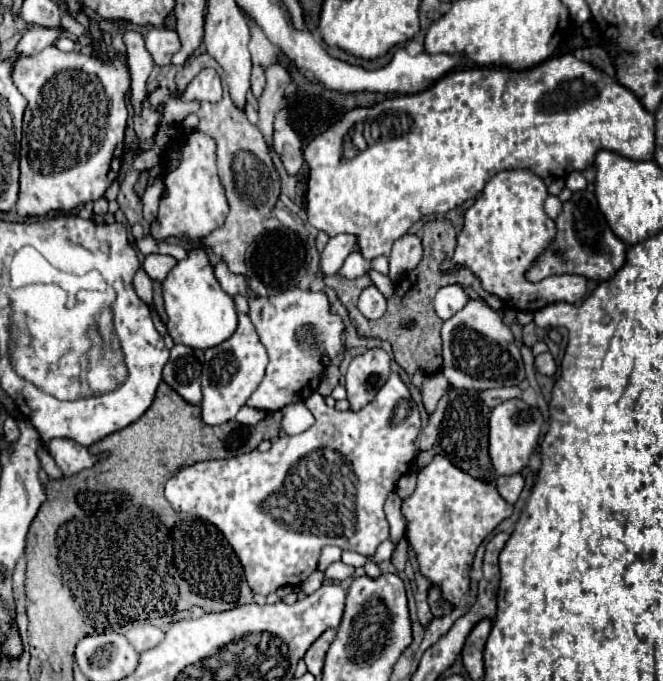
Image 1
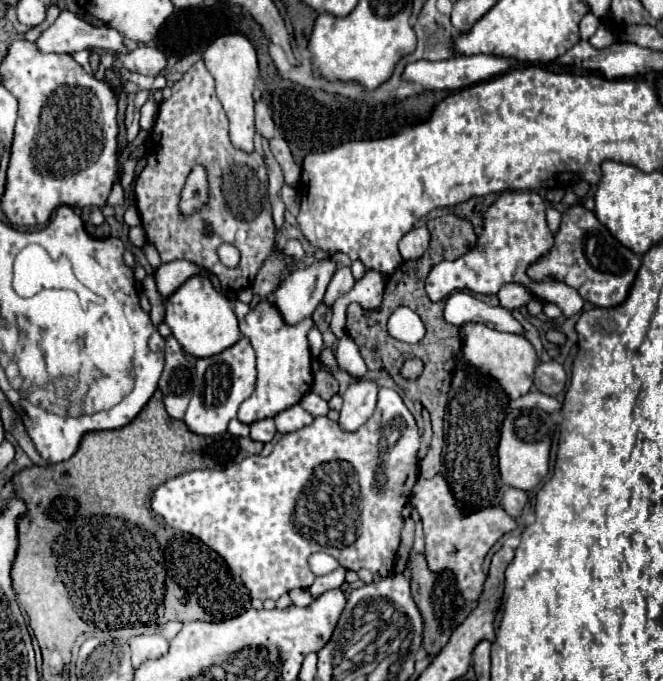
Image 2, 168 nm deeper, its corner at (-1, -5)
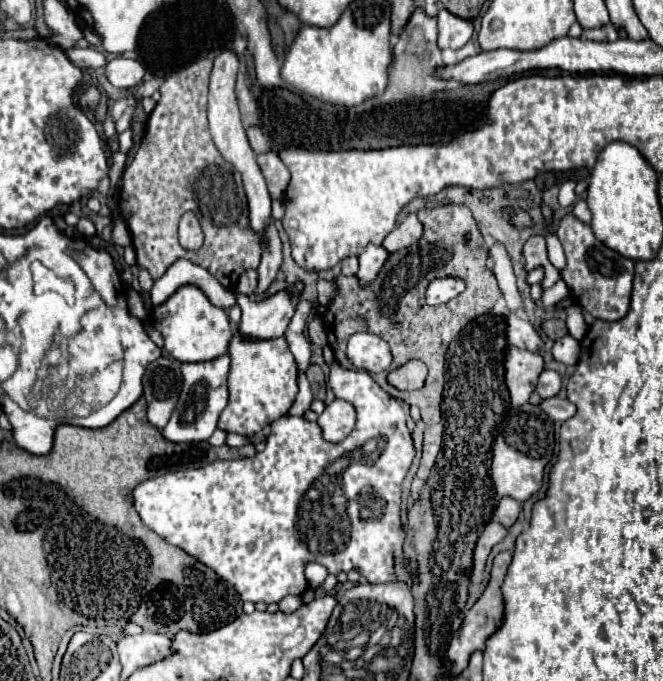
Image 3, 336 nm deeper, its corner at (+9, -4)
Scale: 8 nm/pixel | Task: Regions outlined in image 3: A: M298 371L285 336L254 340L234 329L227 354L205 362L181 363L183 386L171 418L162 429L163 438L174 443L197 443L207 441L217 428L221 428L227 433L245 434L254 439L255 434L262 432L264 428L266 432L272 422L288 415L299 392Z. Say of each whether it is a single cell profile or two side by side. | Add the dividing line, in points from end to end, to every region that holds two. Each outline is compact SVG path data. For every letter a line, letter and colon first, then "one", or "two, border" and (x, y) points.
A: two, border (227, 353), (230, 359), (227, 375), (228, 399), (219, 414), (217, 427)

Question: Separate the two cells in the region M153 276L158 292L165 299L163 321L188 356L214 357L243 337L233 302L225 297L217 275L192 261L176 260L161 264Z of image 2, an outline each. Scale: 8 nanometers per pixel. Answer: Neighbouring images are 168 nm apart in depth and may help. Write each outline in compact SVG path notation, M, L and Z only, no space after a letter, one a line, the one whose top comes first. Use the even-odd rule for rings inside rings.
M176 260L170 263L163 263L153 273L158 292L164 299L168 299L184 282L187 282L194 275L208 277L212 285L216 288L216 291L219 291L221 294L224 293L217 275L205 270L205 268L198 266L192 261Z
M194 275L165 299L163 321L170 327L171 335L180 343L183 351L193 359L214 357L243 337L233 302L224 293L216 291L206 276Z

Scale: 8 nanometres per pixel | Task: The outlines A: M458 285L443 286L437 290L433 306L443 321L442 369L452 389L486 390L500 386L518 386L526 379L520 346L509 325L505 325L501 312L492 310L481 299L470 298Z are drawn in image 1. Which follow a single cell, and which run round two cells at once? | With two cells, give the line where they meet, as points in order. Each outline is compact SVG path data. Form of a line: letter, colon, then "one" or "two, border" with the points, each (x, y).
A: two, border (470, 298), (455, 313), (444, 320)

